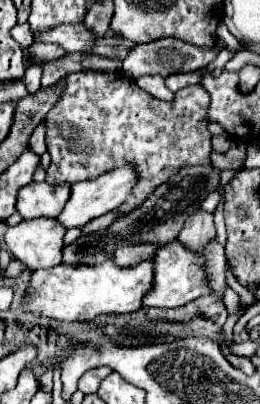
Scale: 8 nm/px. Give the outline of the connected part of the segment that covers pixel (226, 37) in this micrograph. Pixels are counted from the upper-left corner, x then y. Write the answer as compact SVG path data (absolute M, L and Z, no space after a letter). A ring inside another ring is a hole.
M220 22L216 30L217 37L219 40L226 44L226 49L236 50L239 47L238 40L229 32L224 23Z

